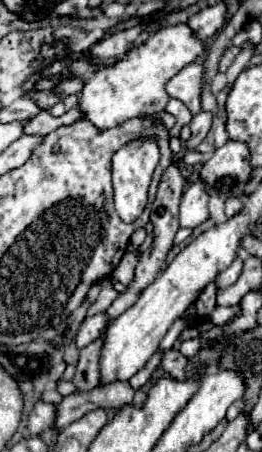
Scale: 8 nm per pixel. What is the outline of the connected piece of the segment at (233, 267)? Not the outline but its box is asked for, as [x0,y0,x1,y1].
[215,255,243,289]

